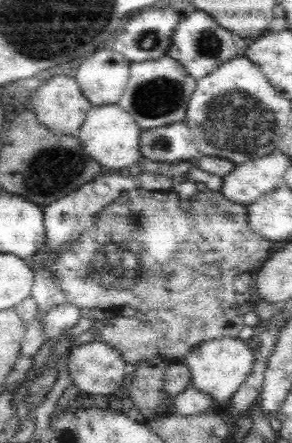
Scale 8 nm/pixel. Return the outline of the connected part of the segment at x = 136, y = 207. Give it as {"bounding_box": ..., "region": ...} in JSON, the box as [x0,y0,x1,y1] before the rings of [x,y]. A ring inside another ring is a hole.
{"bounding_box":[29,187,274,361],"region":[[[139,187],[125,191],[118,200],[96,214],[91,228],[70,247],[63,247],[58,252],[47,251],[44,248],[29,258],[30,268],[35,272],[49,262],[49,272],[64,291],[66,302],[90,311],[120,313],[122,308],[128,307],[140,311],[148,316],[148,323],[157,332],[159,354],[177,361],[184,359],[184,355],[201,342],[222,337],[239,338],[244,321],[235,303],[235,294],[239,291],[235,290],[233,280],[250,270],[258,270],[260,260],[266,260],[268,252],[274,251],[274,241],[258,237],[250,228],[247,204],[231,202],[220,191],[198,191],[189,202],[180,202],[178,194],[171,190],[148,191]],[[126,258],[134,258],[134,266],[138,266],[134,274],[122,272],[130,270]]]}

